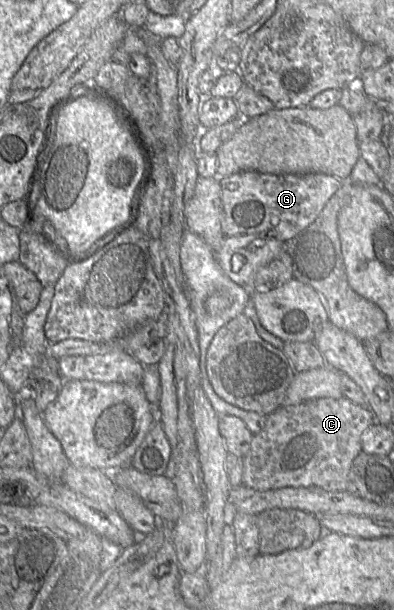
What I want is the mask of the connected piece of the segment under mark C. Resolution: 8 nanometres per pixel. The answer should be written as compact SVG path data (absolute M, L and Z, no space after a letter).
M347 397L318 398L295 405L281 405L266 416L263 429L254 434L249 451L242 457L242 483L256 490L288 486L317 486L327 491L343 491L354 458L361 452L361 436L375 422L367 406L358 405Z

